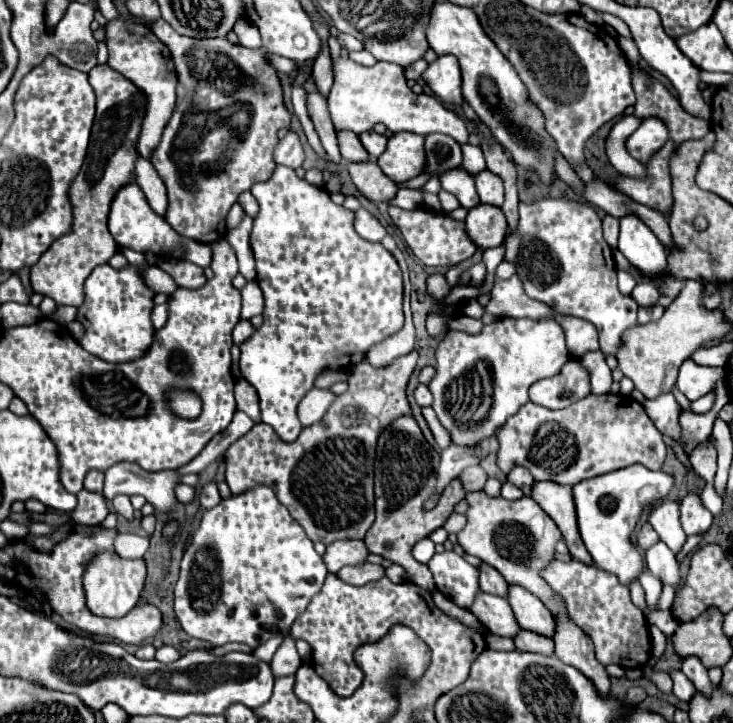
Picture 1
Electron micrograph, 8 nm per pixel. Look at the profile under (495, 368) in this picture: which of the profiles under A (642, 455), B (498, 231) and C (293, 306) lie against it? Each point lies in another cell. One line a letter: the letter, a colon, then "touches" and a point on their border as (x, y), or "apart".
A: touches (510, 417)
B: apart
C: apart

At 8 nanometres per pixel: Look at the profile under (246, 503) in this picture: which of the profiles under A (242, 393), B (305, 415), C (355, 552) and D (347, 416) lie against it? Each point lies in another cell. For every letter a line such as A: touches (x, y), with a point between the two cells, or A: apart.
A: apart
B: apart
C: touches (324, 564)
D: touches (282, 504)

